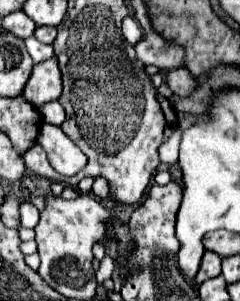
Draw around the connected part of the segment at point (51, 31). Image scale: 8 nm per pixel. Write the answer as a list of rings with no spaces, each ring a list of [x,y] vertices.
[[[38,26],[36,32],[34,32],[34,36],[40,42],[44,42],[44,44],[52,44],[54,38],[56,38],[56,28],[52,28],[52,26]]]

